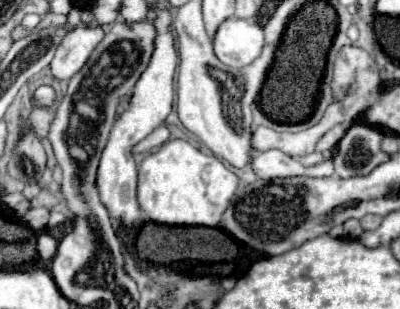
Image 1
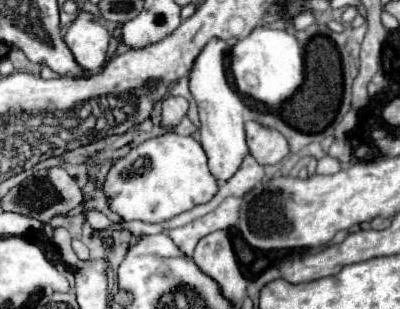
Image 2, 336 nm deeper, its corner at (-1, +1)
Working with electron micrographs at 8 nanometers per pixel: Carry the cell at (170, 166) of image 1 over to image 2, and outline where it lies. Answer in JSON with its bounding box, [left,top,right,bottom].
[104,133,218,223]

